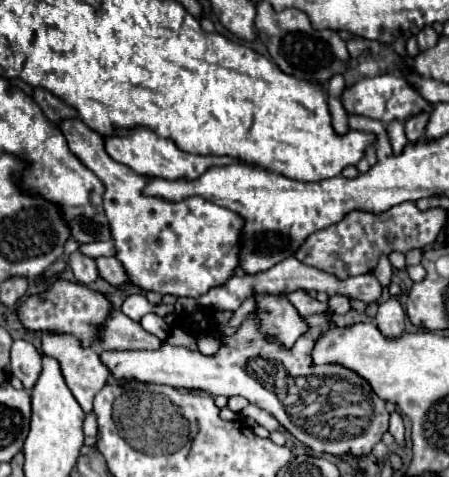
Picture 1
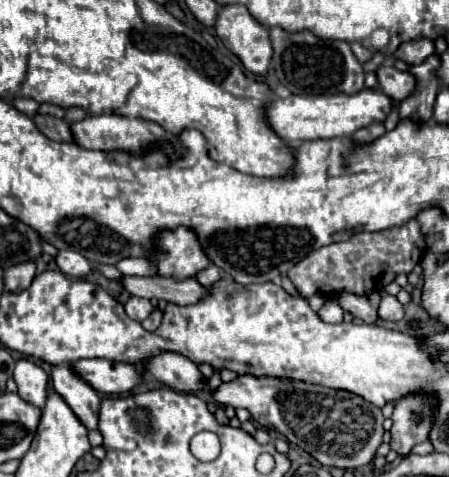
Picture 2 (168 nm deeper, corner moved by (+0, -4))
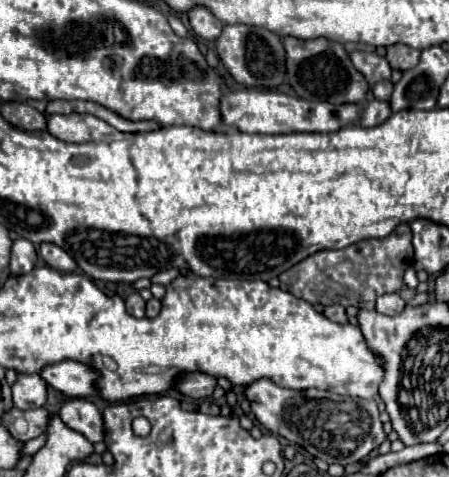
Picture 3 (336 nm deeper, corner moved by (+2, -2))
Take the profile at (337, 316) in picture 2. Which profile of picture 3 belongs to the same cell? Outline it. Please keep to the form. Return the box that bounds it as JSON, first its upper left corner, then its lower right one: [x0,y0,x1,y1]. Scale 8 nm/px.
[325,305,347,323]

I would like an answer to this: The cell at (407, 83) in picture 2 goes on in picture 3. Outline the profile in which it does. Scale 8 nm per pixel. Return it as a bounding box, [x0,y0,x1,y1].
[349,51,391,85]

